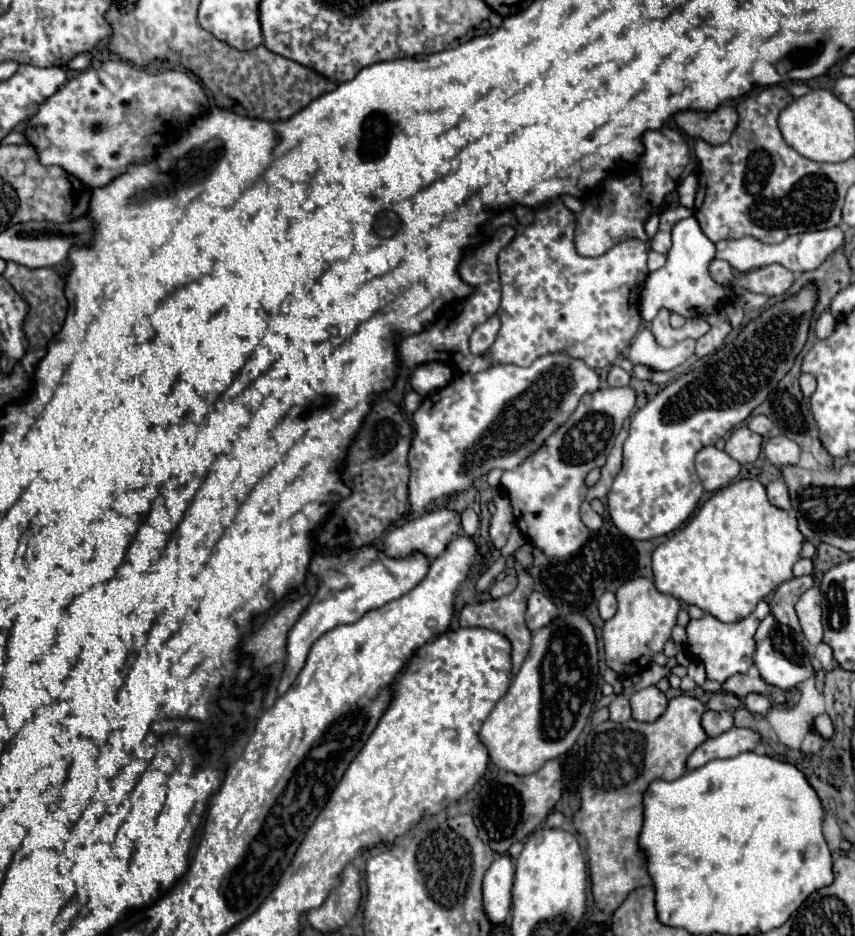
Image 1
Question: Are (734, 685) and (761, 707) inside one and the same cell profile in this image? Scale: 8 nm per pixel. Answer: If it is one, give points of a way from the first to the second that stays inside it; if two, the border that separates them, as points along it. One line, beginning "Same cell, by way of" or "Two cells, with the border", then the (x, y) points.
Two cells, with the border (743, 700), (745, 699), (745, 696), (748, 696), (750, 693), (761, 693), (762, 695), (767, 695), (768, 697), (773, 698)

